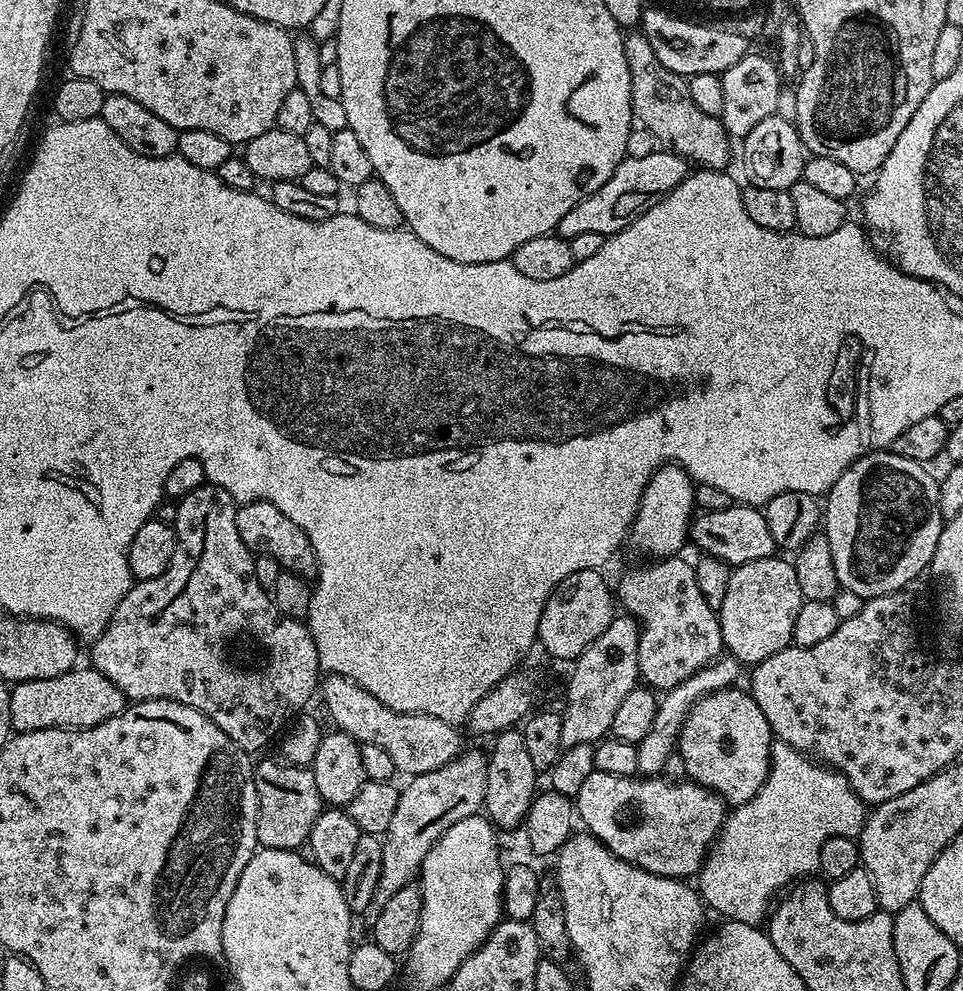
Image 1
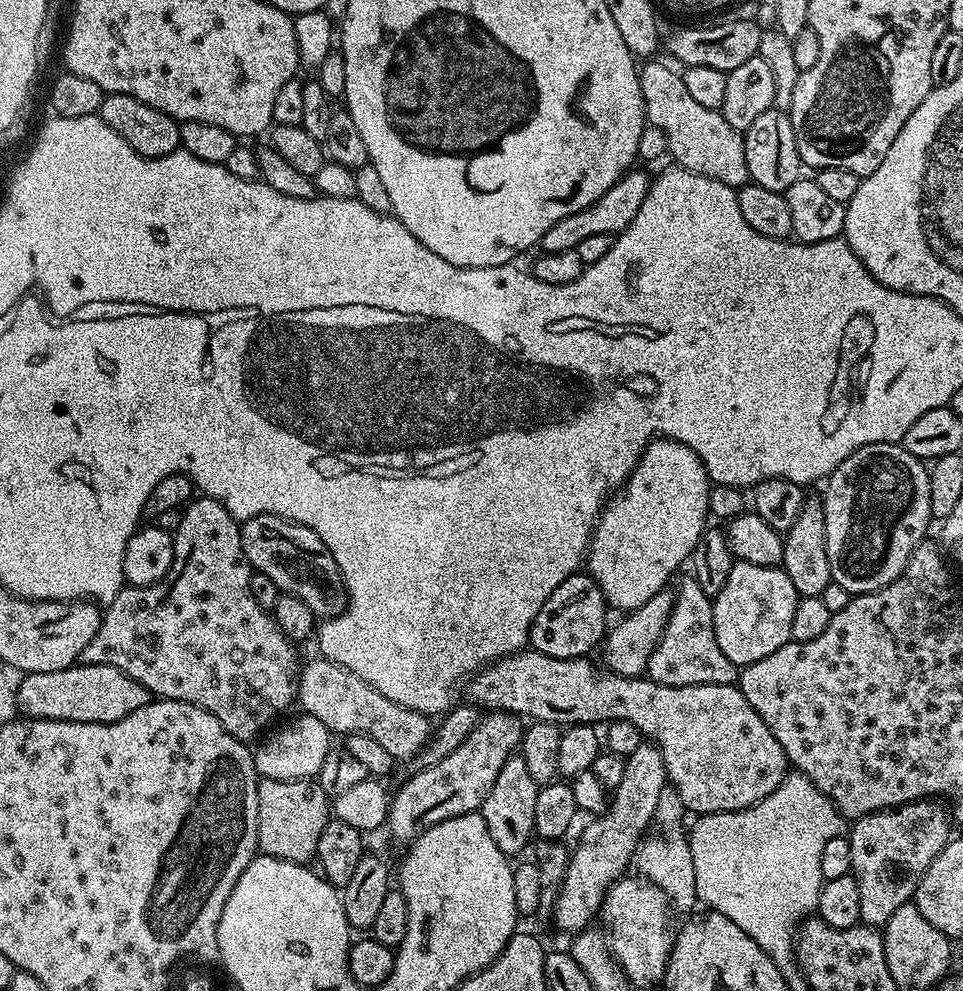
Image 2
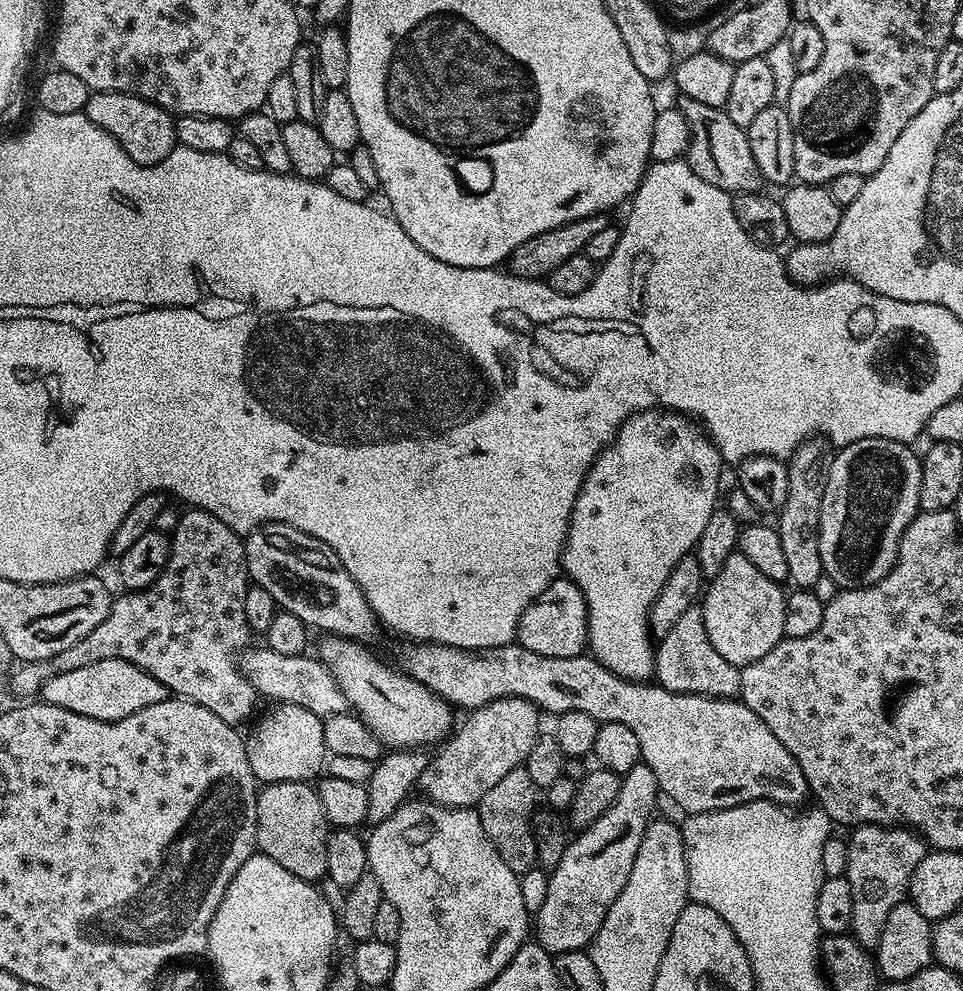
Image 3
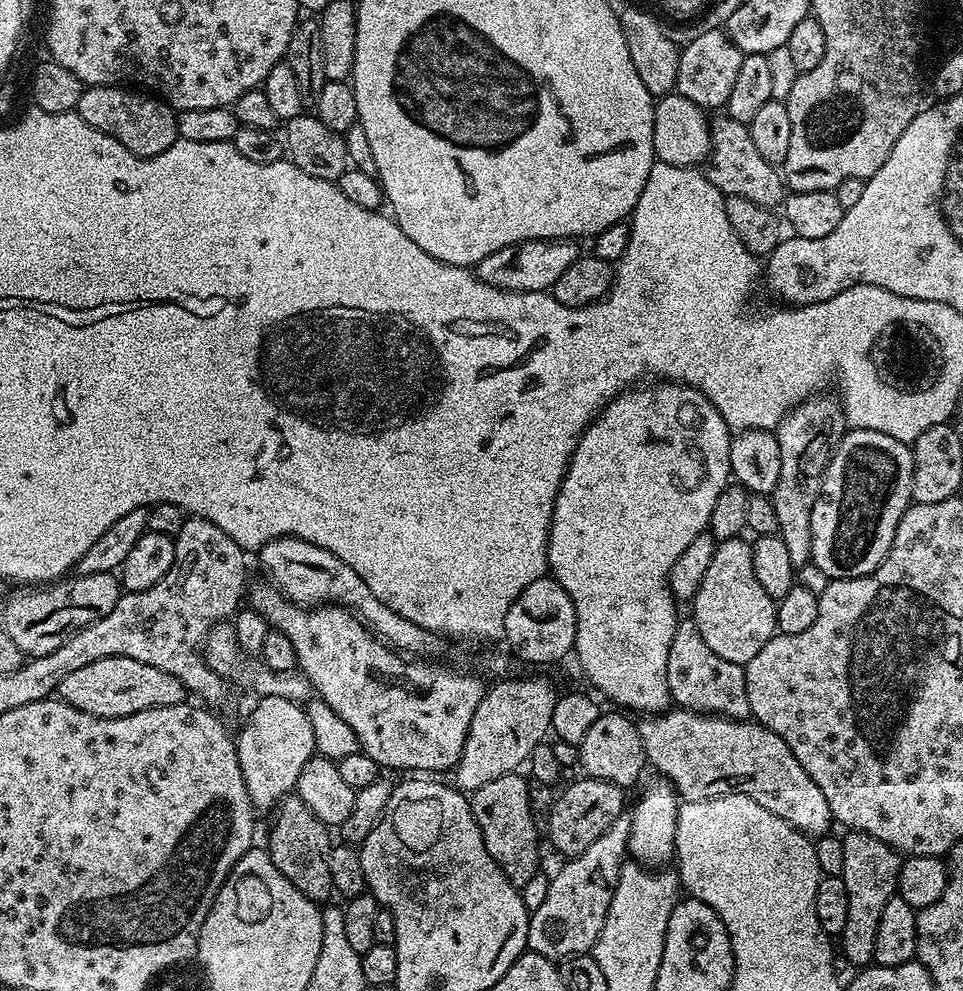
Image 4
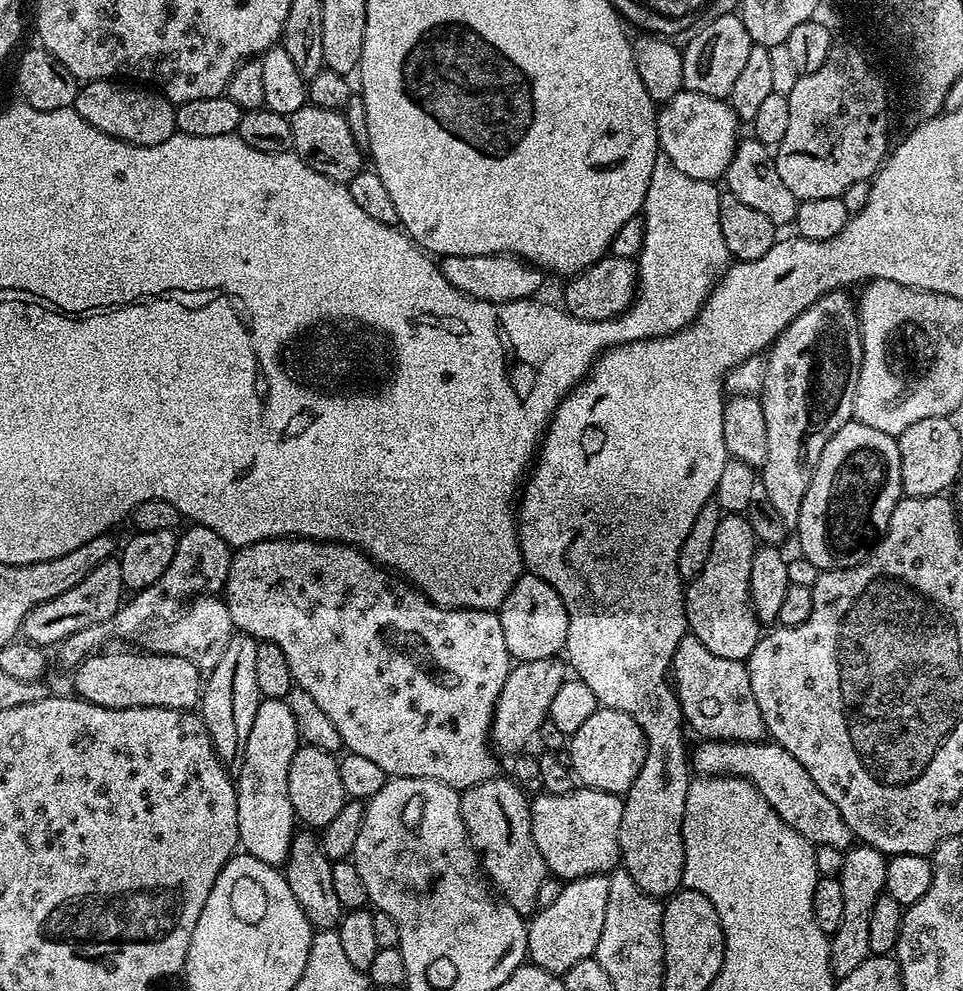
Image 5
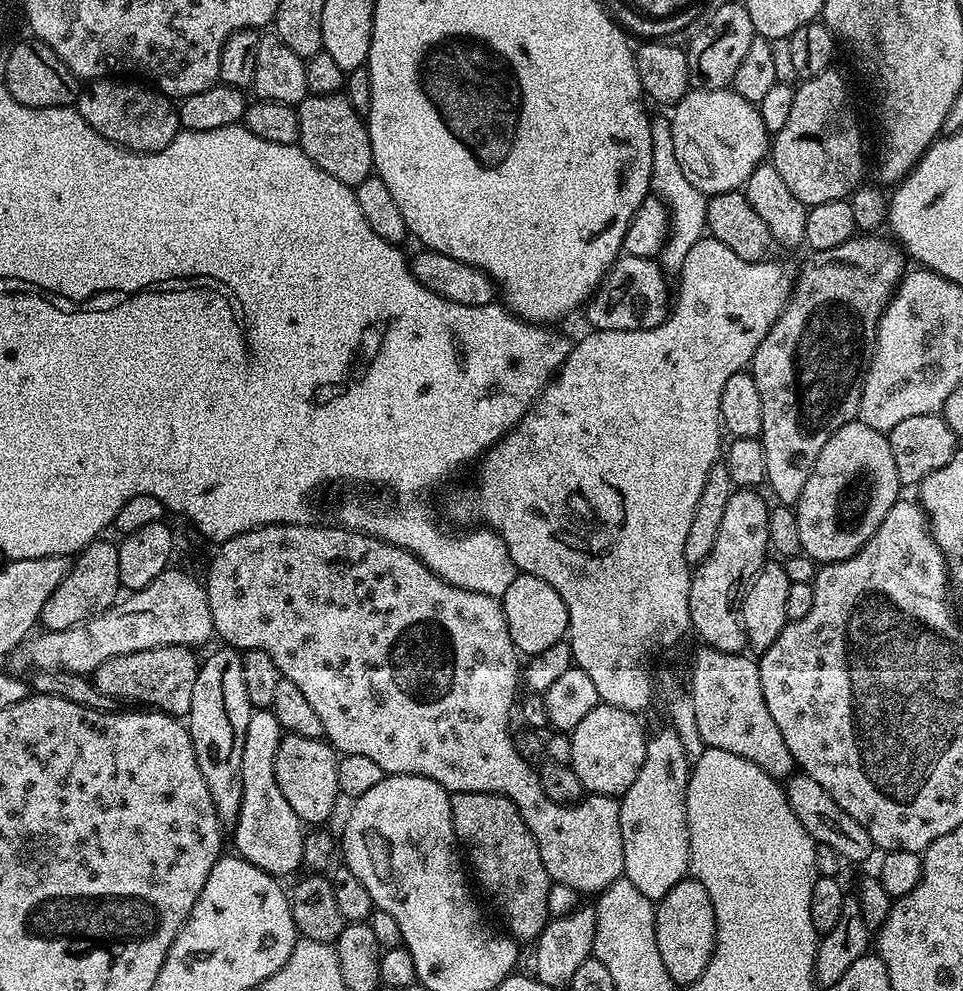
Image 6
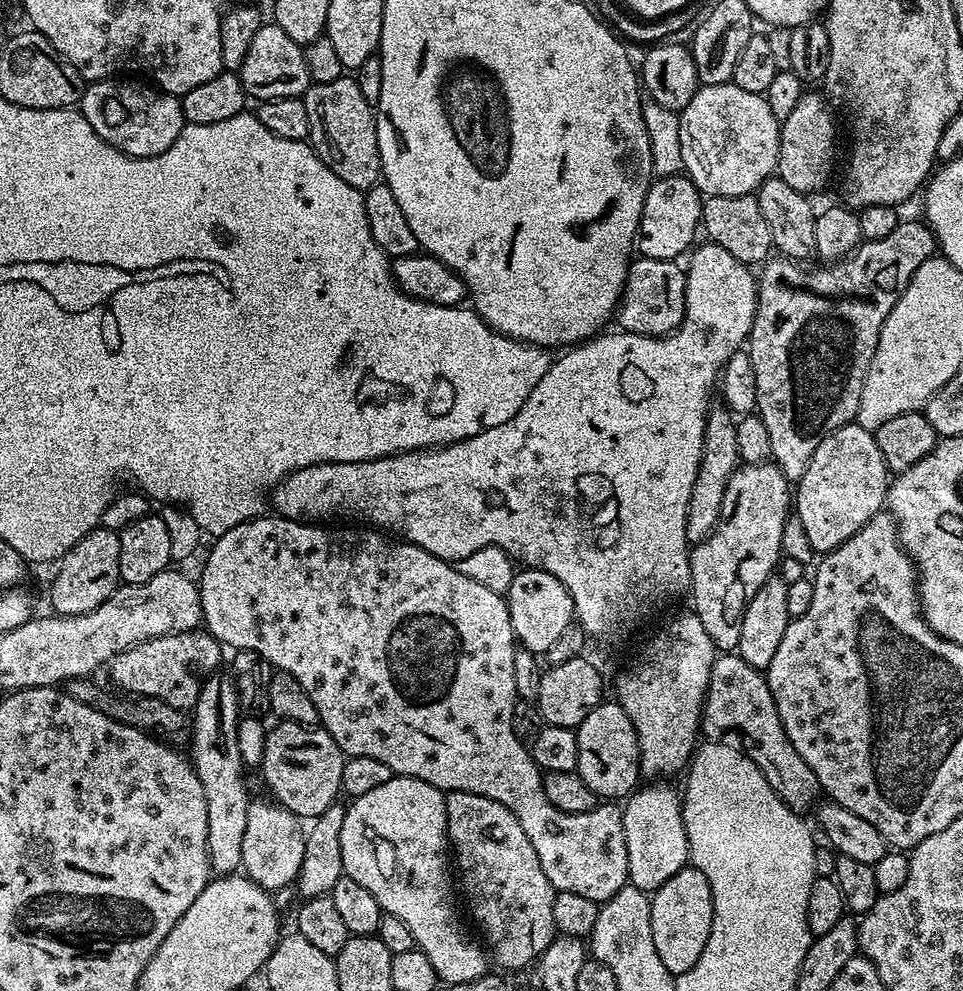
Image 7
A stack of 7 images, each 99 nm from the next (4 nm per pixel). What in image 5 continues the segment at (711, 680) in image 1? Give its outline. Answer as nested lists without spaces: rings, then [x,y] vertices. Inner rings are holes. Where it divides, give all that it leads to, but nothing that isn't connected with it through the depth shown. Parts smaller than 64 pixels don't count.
[[[587,876],[569,880],[548,908],[541,908],[528,924],[527,959],[542,970],[562,974],[588,957],[595,957],[602,921],[606,919],[606,897],[610,895],[608,876]]]

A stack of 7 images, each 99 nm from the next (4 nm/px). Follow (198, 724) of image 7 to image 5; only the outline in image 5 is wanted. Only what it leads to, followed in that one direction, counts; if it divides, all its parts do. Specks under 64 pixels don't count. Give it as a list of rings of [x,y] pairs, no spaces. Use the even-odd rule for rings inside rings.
[[[236,632],[226,642],[226,650],[218,666],[207,673],[202,684],[202,695],[198,705],[198,715],[210,734],[216,757],[225,766],[239,765],[244,757],[246,738],[250,738],[250,726],[254,726],[254,714],[258,714],[261,702],[258,682],[254,675],[254,661],[258,654],[258,642],[244,632]]]

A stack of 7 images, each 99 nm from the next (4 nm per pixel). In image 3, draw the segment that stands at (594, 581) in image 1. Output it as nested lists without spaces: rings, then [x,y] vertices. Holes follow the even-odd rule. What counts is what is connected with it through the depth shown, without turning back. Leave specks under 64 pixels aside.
[[[558,578],[526,606],[516,627],[516,640],[526,650],[546,658],[570,658],[585,655],[588,648],[588,611],[582,590],[570,579]]]

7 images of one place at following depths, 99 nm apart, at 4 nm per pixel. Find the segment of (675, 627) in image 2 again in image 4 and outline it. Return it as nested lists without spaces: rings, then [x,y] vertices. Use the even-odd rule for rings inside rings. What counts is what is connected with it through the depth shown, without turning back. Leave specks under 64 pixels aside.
[[[681,619],[676,625],[674,642],[670,642],[670,658],[666,662],[666,682],[670,686],[672,704],[689,712],[727,716],[729,720],[747,720],[751,717],[743,667],[726,662],[726,658],[718,658],[718,654],[702,642],[702,634],[698,634],[691,619]]]

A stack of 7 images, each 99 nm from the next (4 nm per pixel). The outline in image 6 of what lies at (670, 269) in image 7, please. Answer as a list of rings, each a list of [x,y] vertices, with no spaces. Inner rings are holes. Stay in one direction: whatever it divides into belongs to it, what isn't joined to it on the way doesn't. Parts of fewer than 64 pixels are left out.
[[[623,254],[617,256],[616,261],[612,263],[610,270],[605,274],[603,282],[596,287],[592,299],[586,305],[588,320],[592,323],[591,327],[597,332],[605,332],[606,330],[633,332],[634,330],[653,328],[664,323],[668,319],[670,311],[670,292],[668,296],[668,280],[664,275],[666,275],[665,269],[655,259],[647,260]]]

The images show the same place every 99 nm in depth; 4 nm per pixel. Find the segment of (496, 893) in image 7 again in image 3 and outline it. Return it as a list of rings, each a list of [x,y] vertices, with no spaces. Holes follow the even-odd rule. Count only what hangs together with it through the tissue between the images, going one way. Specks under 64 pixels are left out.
[[[521,766],[510,770],[504,778],[499,779],[478,803],[482,830],[486,830],[486,838],[490,838],[502,862],[506,862],[506,866],[510,866],[510,870],[518,874],[529,872],[538,864],[531,832],[532,813],[538,808],[536,795],[538,795],[536,785],[530,782],[530,774]]]

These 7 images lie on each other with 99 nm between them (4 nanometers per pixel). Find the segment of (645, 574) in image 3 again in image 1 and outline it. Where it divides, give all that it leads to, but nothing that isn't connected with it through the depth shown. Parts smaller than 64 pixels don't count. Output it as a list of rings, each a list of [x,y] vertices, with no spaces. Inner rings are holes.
[[[661,464],[652,474],[646,490],[640,499],[640,509],[636,511],[636,516],[632,519],[630,529],[630,544],[640,552],[645,552],[648,558],[667,558],[677,555],[681,551],[684,540],[689,539],[692,521],[694,519],[694,509],[696,508],[696,484],[688,471],[681,468],[679,464]]]

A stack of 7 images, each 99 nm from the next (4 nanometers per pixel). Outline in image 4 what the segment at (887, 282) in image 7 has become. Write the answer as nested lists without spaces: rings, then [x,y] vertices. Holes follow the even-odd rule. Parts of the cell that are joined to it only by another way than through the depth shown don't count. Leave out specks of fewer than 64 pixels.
[[[817,394],[803,400],[774,429],[778,450],[782,450],[782,471],[778,474],[778,486],[771,494],[772,505],[778,514],[778,535],[786,542],[790,562],[798,570],[812,559],[810,514],[820,493],[824,471],[846,431],[843,403],[835,395],[824,395]]]

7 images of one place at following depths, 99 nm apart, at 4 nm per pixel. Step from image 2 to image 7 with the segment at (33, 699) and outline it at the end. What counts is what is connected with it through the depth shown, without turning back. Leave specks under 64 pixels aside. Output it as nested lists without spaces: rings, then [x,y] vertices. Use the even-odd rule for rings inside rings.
[[[206,630],[175,632],[131,644],[125,652],[119,652],[108,661],[106,673],[121,693],[158,698],[170,706],[192,710],[205,679],[219,669],[216,667],[220,664],[220,651],[220,641]]]

